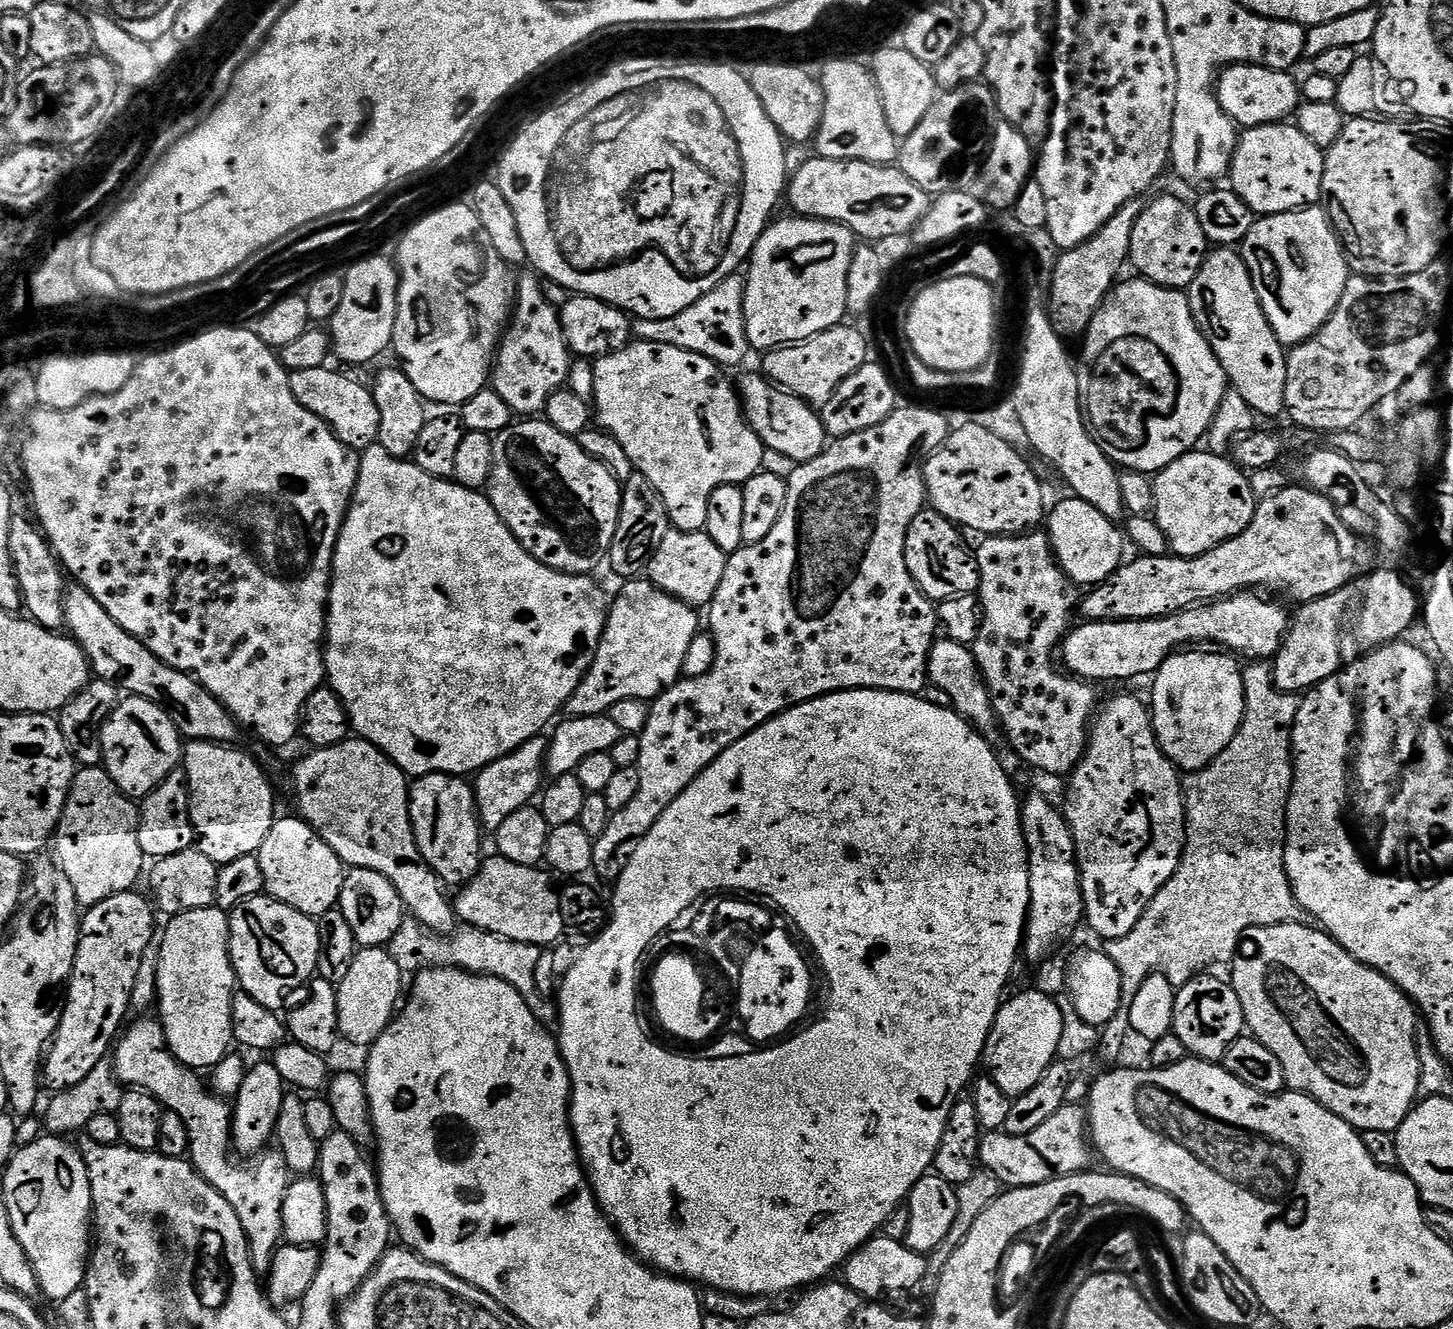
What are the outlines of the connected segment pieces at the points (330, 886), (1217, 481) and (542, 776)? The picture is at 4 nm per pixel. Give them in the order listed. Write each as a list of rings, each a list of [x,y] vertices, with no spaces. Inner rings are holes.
[[[295,815],[272,821],[270,834],[259,850],[264,892],[286,906],[313,918],[324,916],[339,905],[346,865],[305,820]]]
[[[1207,450],[1190,451],[1182,458],[1170,462],[1170,466],[1166,466],[1161,472],[1155,473],[1154,498],[1155,522],[1162,534],[1166,534],[1169,549],[1177,556],[1206,554],[1206,550],[1214,550],[1214,546],[1242,534],[1242,530],[1250,526],[1250,518],[1258,503],[1245,469],[1233,463],[1227,455],[1216,455]]]
[[[544,734],[530,738],[530,742],[518,746],[518,750],[498,758],[498,762],[490,762],[490,766],[475,773],[476,811],[480,813],[480,822],[485,829],[495,830],[502,826],[514,810],[529,807],[539,797],[546,780],[548,742],[549,737]]]

